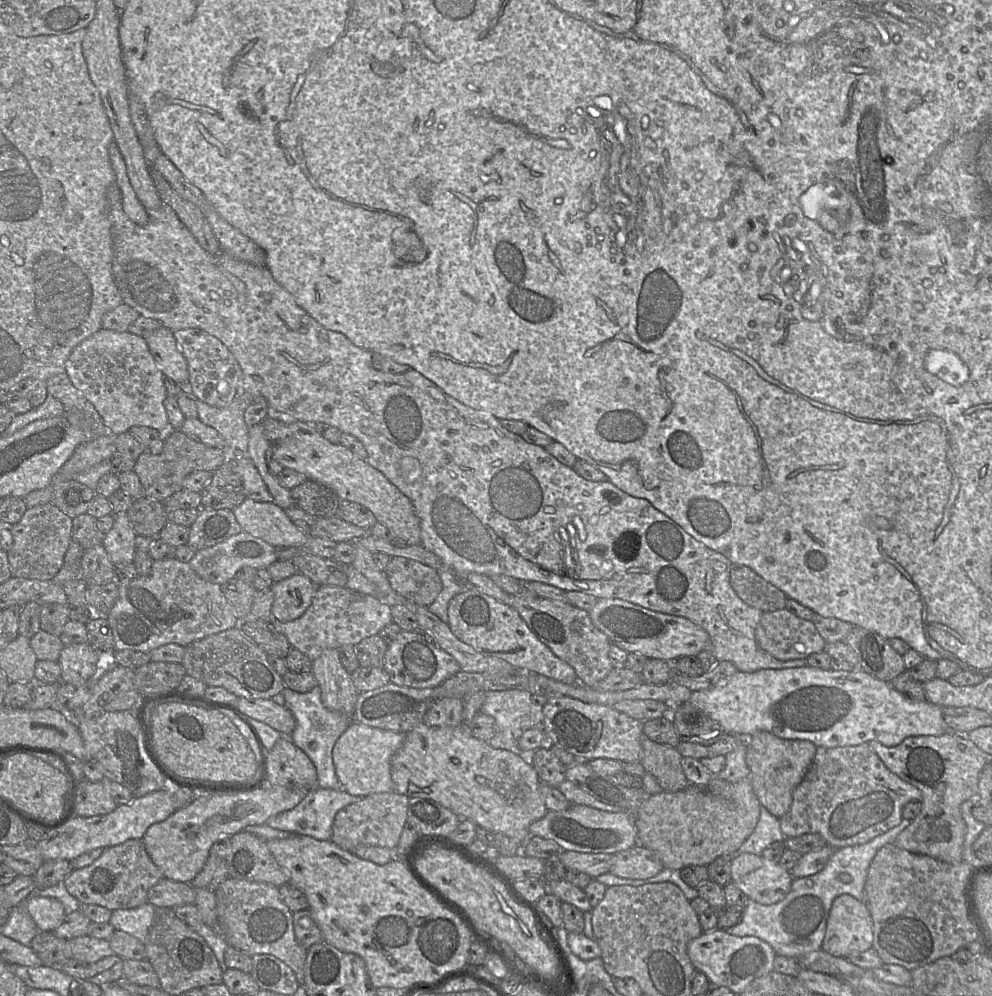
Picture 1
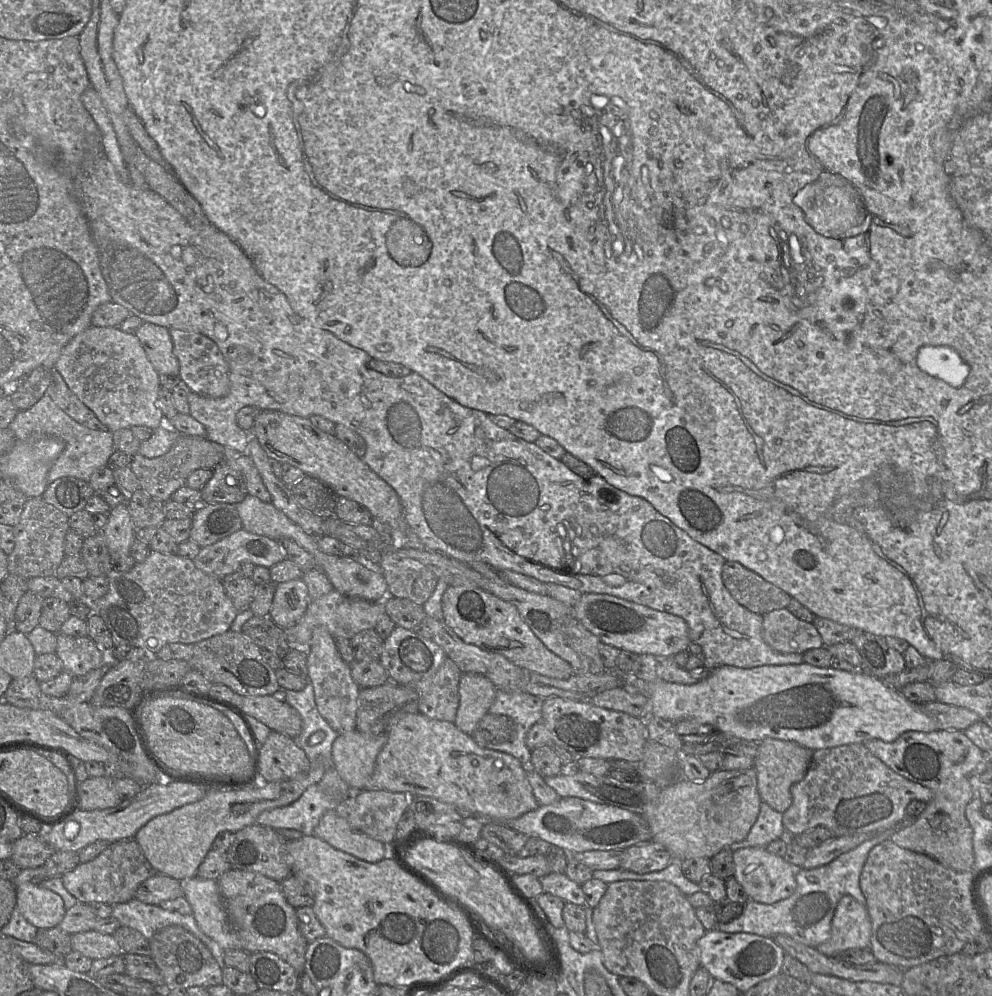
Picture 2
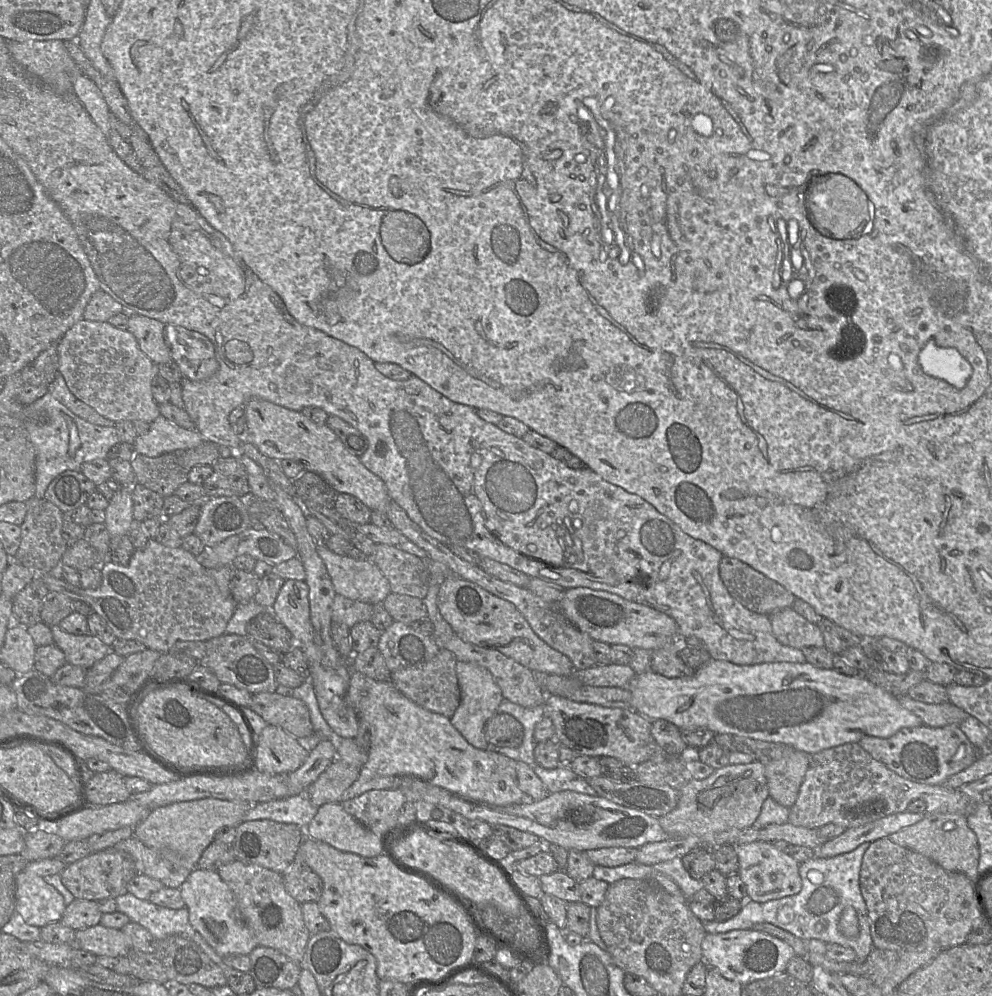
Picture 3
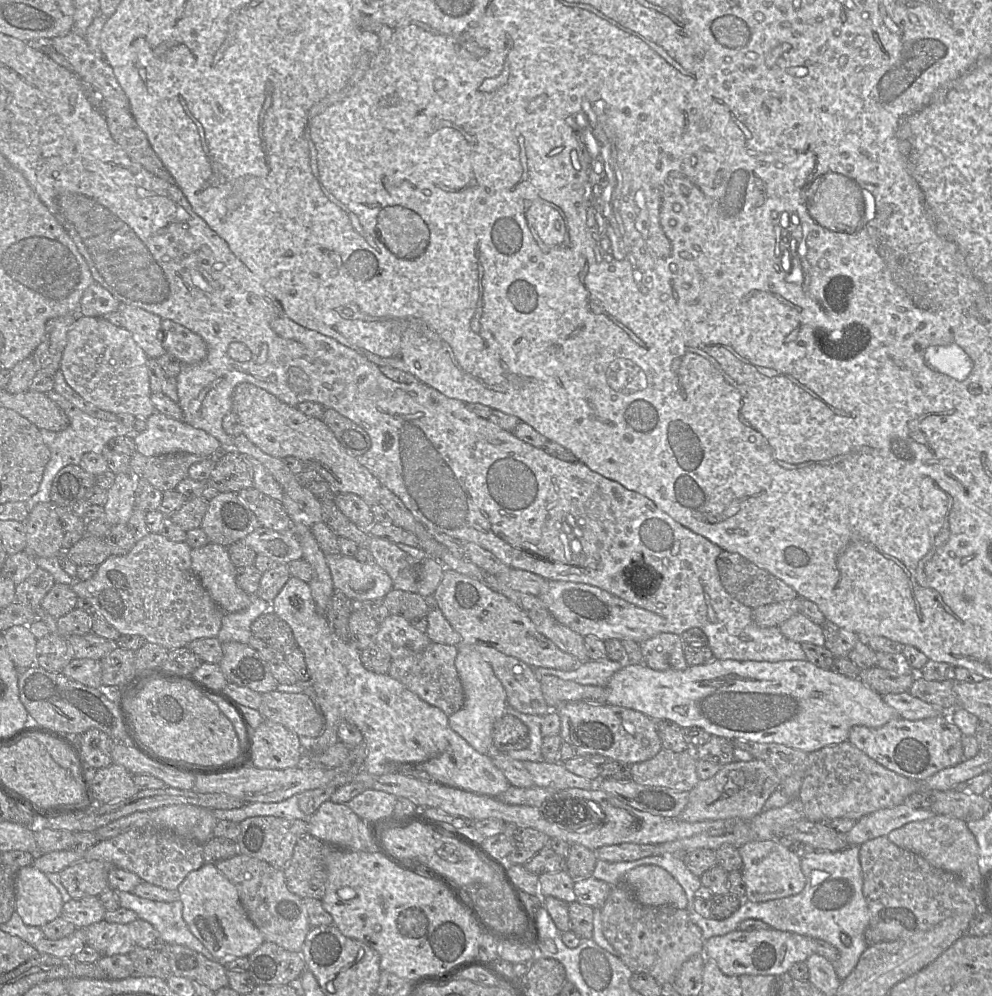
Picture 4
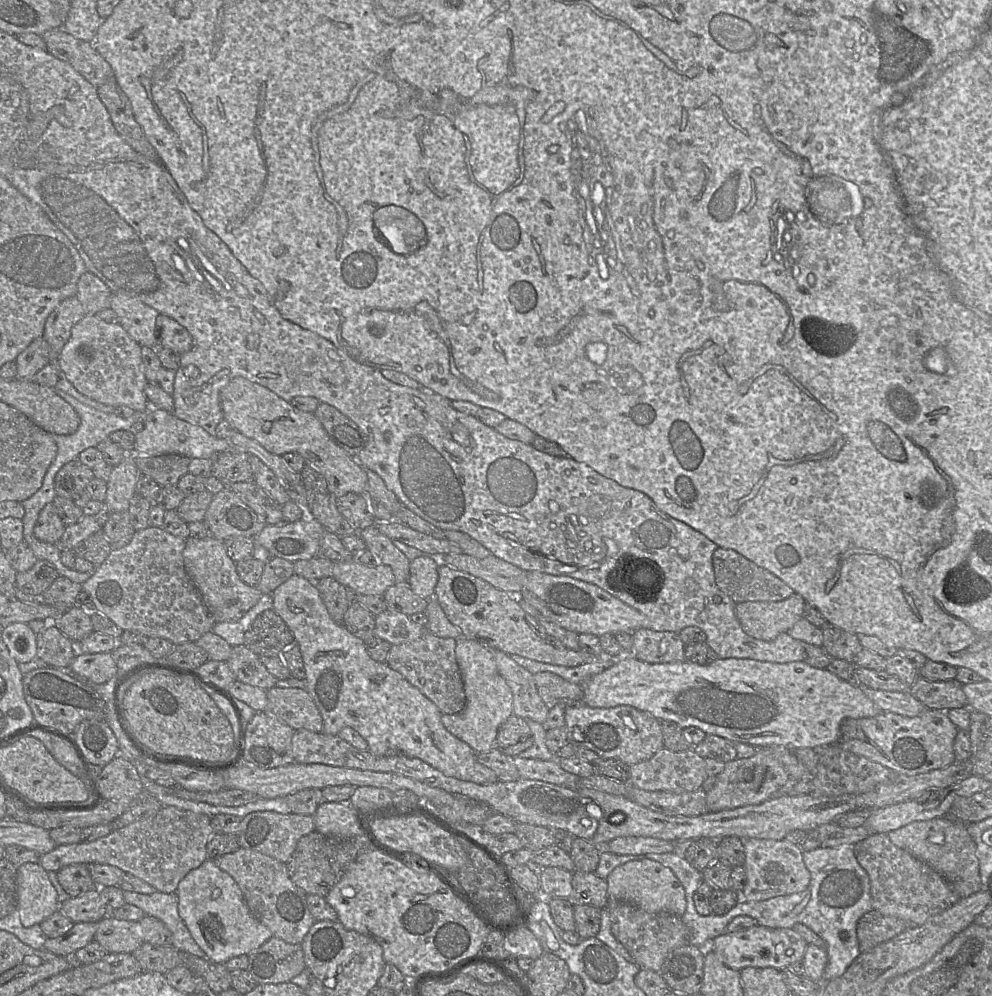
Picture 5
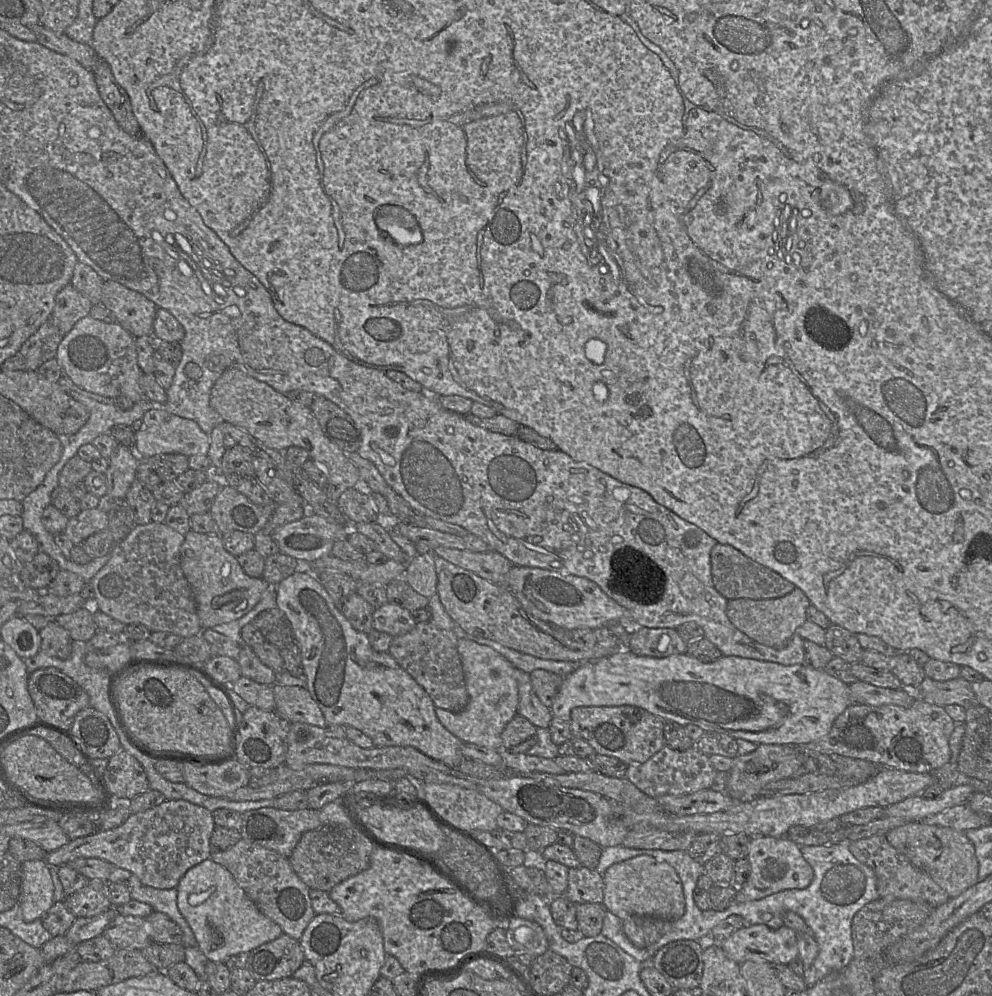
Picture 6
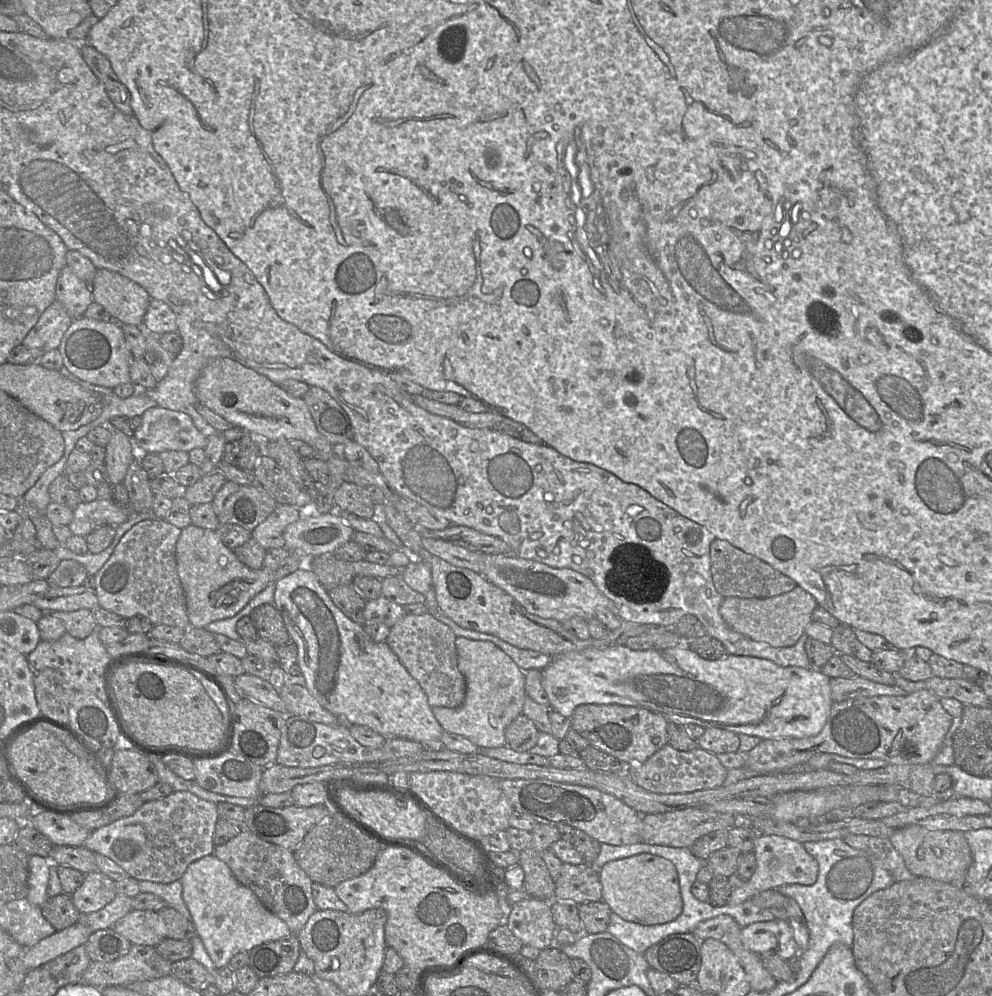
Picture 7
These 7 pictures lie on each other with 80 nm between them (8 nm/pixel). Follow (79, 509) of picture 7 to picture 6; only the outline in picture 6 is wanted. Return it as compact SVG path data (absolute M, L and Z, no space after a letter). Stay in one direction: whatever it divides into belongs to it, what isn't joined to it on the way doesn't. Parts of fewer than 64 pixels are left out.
M96 507L81 510L77 516L70 518L64 533L74 545L80 545L92 534L107 530L107 528L108 514Z

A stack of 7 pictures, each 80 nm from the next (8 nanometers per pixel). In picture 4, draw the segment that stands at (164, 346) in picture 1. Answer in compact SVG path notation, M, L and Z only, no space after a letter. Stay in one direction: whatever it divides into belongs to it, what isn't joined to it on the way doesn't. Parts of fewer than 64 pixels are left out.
M120 303L118 310L137 345L148 358L159 358L167 351L163 347L162 318L144 309Z

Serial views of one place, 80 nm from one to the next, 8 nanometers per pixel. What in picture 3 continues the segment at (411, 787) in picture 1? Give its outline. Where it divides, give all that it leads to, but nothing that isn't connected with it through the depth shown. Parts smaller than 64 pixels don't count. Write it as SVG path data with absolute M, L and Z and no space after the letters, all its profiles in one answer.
M351 670L345 702L355 710L359 722L368 724L372 741L367 762L361 767L357 780L342 794L342 801L358 797L370 790L392 789L394 779L403 776L413 776L461 796L497 806L519 804L529 800L518 787L516 761L490 749L480 750L473 747L451 724L449 718L417 705L402 694L391 681L376 681Z

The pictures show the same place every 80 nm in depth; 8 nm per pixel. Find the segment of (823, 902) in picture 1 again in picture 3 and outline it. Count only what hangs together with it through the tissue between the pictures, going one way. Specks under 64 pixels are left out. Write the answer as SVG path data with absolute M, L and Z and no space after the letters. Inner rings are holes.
M863 843L851 852L831 858L822 858L815 855L799 866L802 888L798 894L769 900L764 903L746 900L739 913L729 920L724 922L716 920L702 922L705 932L718 934L731 930L751 930L755 924L770 923L802 940L817 939L826 944L850 947L856 953L855 961L857 963L865 962L874 947L866 902L860 890L860 870L863 855L870 843ZM847 905L851 905L856 910L858 917L859 934L855 938L845 937L838 927L842 910Z

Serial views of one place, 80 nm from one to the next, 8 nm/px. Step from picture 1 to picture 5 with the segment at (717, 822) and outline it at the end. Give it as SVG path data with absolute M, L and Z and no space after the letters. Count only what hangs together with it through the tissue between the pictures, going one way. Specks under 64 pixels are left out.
M757 750L750 758L736 758L725 764L713 787L706 792L708 812L760 804L778 794L789 783L790 777L779 761L768 750Z

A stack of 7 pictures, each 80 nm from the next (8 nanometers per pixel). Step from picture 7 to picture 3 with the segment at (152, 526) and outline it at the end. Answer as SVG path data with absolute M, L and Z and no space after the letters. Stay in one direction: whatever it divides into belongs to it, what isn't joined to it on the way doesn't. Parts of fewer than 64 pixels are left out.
M149 539L146 546L135 550L128 565L122 566L112 561L101 565L102 583L96 589L83 589L68 584L59 576L37 574L49 592L59 592L71 600L87 603L110 628L117 639L136 640L146 648L159 653L167 653L177 642L208 641L225 633L237 604L231 596L225 596L219 590L215 580L209 575L199 559L182 547L166 547Z

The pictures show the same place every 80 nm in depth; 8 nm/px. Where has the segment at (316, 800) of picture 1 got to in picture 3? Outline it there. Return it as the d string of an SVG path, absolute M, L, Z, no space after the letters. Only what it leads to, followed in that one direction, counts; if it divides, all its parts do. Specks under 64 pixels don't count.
M307 789L297 795L255 804L244 816L244 821L268 819L275 822L295 824L306 828L315 817L319 807L312 805Z

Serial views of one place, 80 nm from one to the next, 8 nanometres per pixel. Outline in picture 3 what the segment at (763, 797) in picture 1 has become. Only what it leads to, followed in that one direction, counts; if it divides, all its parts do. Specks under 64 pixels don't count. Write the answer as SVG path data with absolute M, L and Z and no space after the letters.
M777 743L774 759L764 765L769 796L782 806L792 807L798 798L810 759L811 755L806 752Z

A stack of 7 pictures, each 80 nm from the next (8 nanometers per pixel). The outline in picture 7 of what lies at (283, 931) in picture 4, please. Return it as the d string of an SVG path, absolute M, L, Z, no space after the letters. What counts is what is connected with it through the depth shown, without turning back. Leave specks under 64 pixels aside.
M242 831L226 844L215 846L212 855L223 861L242 885L249 888L270 912L283 920L292 934L297 935L309 917L318 910L312 897L313 881L298 865L294 852L266 842L249 831Z

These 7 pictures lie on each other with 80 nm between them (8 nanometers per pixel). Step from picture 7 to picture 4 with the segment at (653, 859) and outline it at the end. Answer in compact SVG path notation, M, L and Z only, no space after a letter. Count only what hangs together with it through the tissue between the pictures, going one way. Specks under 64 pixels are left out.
M641 865L622 877L638 902L646 906L686 909L687 897L676 879L657 865Z

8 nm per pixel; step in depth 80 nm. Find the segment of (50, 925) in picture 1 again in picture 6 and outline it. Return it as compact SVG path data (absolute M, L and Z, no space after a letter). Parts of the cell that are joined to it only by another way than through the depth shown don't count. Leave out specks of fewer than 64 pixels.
M29 860L21 865L20 908L26 922L40 919L54 903L54 886L45 860Z

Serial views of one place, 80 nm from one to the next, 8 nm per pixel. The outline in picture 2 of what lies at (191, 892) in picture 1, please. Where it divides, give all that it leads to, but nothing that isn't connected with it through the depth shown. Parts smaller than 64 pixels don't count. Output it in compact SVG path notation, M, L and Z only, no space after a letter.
M154 873L140 884L135 898L151 905L184 896L182 883L166 875Z

